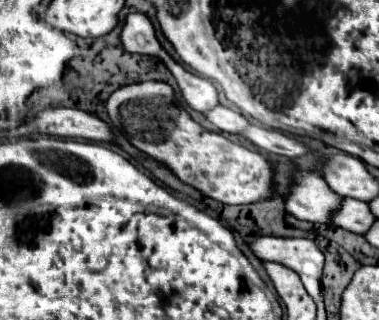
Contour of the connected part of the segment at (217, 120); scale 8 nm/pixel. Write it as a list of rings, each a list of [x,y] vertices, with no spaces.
[[[222,105],[216,107],[216,109],[212,109],[212,111],[208,111],[206,117],[208,117],[210,123],[214,123],[218,129],[222,129],[226,133],[240,133],[242,129],[246,129],[246,127],[252,125],[242,113],[232,111],[228,107],[222,107]]]

